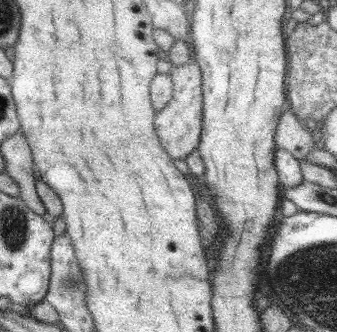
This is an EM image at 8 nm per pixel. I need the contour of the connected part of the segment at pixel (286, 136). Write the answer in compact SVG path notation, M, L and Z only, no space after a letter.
M288 106L279 118L275 143L278 149L288 150L301 161L315 148L306 121L299 119Z

